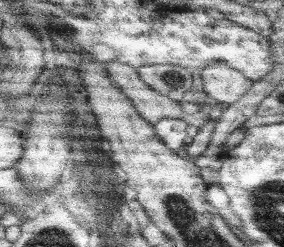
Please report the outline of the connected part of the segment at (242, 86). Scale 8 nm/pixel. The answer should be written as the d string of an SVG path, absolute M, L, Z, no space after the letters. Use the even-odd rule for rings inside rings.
M225 63L211 64L201 71L204 93L218 103L239 101L252 86L252 81Z

